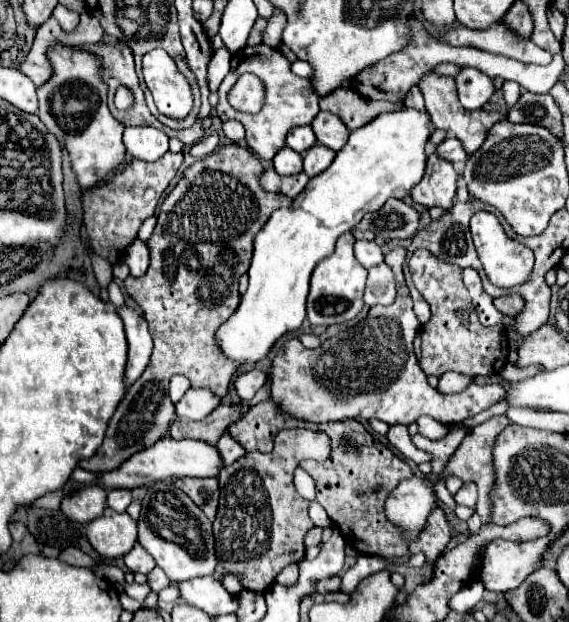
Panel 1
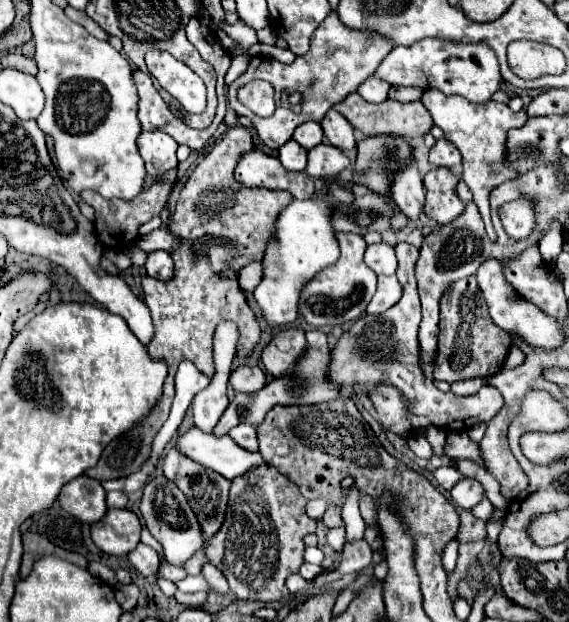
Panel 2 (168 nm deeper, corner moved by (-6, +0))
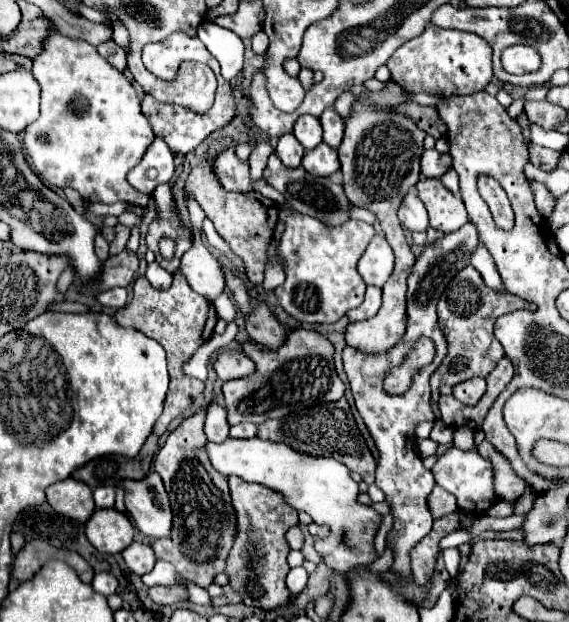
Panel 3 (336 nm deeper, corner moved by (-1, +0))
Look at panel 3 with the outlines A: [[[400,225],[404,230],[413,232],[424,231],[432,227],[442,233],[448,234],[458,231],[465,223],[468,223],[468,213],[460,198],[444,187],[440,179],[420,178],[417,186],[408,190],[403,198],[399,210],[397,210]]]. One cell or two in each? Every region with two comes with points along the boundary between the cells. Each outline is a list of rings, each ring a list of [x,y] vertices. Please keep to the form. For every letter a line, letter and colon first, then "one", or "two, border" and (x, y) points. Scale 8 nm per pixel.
A: two, border (415, 187), (415, 192), (426, 210), (430, 225)

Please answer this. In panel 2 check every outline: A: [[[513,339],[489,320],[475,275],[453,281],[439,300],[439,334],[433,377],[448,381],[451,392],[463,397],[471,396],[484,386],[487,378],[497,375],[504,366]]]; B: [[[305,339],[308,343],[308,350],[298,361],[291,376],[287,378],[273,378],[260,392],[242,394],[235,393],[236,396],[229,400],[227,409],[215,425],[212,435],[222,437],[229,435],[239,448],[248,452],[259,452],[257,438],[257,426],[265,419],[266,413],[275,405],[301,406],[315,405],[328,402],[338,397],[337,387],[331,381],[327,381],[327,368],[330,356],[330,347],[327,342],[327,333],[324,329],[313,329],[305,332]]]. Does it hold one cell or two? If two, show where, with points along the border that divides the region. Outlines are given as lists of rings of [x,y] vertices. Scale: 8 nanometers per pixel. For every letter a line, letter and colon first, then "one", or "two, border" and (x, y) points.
A: two, border (485, 381), (481, 377), (473, 377), (455, 380), (450, 383)
B: two, border (256, 426), (249, 423), (236, 424), (227, 434)

